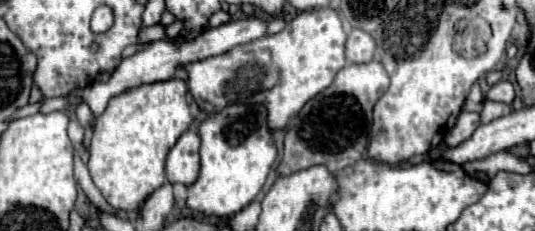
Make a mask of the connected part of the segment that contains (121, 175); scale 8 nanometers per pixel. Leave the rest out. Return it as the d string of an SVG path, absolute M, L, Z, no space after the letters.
M180 78L142 84L112 98L110 106L96 118L88 170L96 188L114 208L134 212L146 196L166 182L166 154L192 124L186 92L186 82Z

